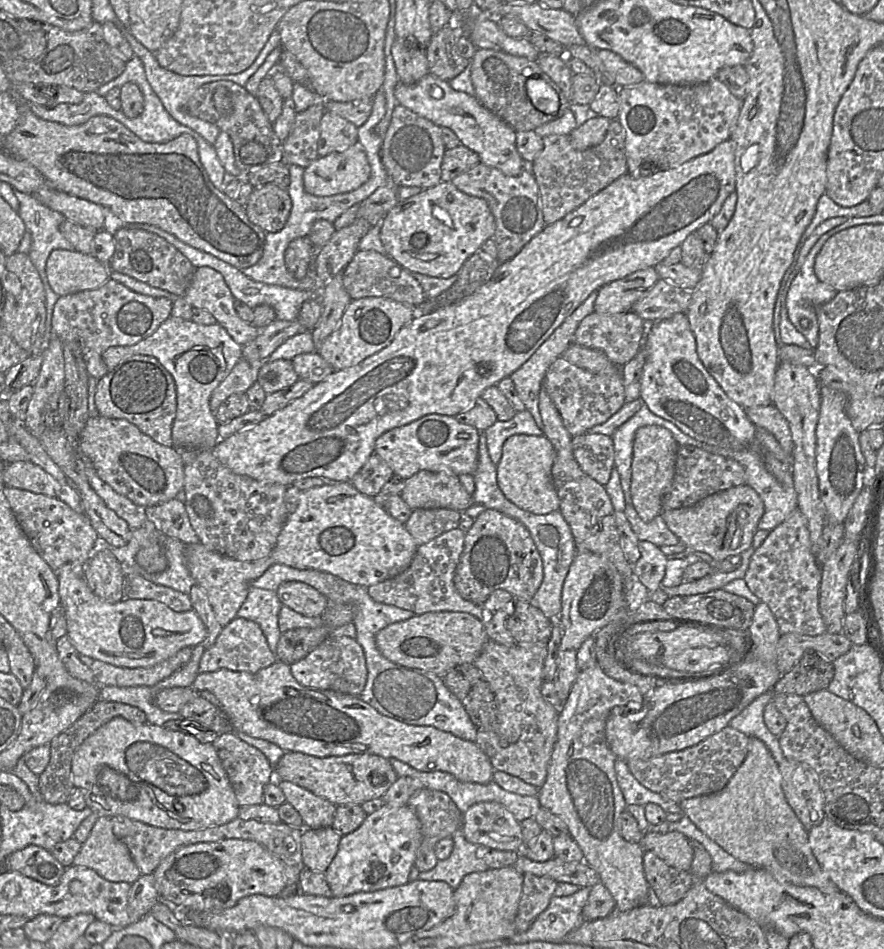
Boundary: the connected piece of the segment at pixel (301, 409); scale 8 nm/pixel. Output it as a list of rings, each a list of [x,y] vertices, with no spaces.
[[[728,139],[726,141],[723,141],[719,143],[714,149],[712,149],[710,152],[699,155],[681,165],[678,165],[676,167],[663,170],[663,171],[657,171],[654,174],[647,175],[647,176],[641,176],[638,174],[631,174],[626,173],[622,175],[620,178],[618,178],[616,181],[608,185],[606,188],[598,192],[597,194],[590,197],[585,203],[583,203],[581,206],[573,210],[572,212],[568,213],[566,216],[564,216],[562,219],[550,224],[546,225],[545,228],[538,233],[536,236],[534,236],[526,245],[525,247],[511,260],[499,264],[498,269],[494,273],[493,277],[487,281],[485,284],[480,286],[474,293],[471,295],[456,301],[454,303],[451,303],[449,305],[444,305],[442,307],[437,308],[433,312],[421,316],[419,318],[414,318],[412,321],[404,325],[395,335],[394,339],[391,341],[391,343],[378,351],[377,353],[365,358],[363,361],[358,363],[355,366],[337,370],[334,371],[331,375],[326,377],[323,381],[315,384],[312,388],[310,388],[305,394],[303,394],[298,399],[294,400],[290,404],[288,404],[286,407],[274,412],[270,416],[266,417],[263,421],[261,421],[259,424],[255,425],[252,428],[248,428],[242,431],[239,431],[226,439],[219,439],[218,442],[215,444],[215,446],[212,448],[212,453],[215,457],[219,459],[219,461],[228,467],[233,473],[238,475],[244,475],[251,477],[255,480],[261,481],[261,482],[269,482],[269,483],[277,483],[282,484],[285,486],[290,486],[297,480],[307,478],[307,477],[318,477],[326,482],[350,482],[352,478],[355,476],[355,474],[361,469],[361,467],[365,464],[365,462],[369,459],[369,457],[374,454],[374,447],[375,447],[375,441],[376,439],[382,435],[383,433],[397,427],[401,427],[404,425],[407,425],[415,420],[418,420],[424,416],[427,415],[446,415],[446,416],[456,416],[457,414],[466,411],[469,407],[472,406],[472,404],[480,398],[482,392],[487,389],[490,386],[497,385],[503,378],[509,377],[514,371],[516,371],[519,367],[521,367],[529,358],[530,356],[537,350],[537,348],[553,333],[553,331],[560,326],[563,321],[585,300],[587,297],[593,292],[598,291],[602,286],[626,277],[629,274],[634,273],[637,270],[645,269],[648,267],[655,267],[657,264],[662,262],[662,260],[669,254],[669,252],[677,247],[681,246],[682,242],[693,232],[695,232],[699,227],[701,227],[705,223],[710,223],[712,218],[721,210],[721,207],[726,200],[726,198],[733,192],[735,192],[735,178],[736,171],[735,171],[735,143],[733,140]]]

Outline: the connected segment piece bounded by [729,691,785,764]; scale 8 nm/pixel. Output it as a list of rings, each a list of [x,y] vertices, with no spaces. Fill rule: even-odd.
[[[772,691],[761,694],[740,714],[734,717],[729,726],[749,737],[756,737],[764,742],[775,761],[779,764],[785,758],[779,744],[779,738],[769,731],[763,719],[763,711],[774,697]]]

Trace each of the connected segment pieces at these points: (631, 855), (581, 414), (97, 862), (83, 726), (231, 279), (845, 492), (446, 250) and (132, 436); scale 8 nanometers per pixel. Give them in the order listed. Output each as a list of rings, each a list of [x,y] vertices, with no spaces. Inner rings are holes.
[[[597,662],[580,670],[566,701],[559,709],[557,739],[546,780],[537,794],[541,807],[565,822],[569,835],[583,852],[584,861],[598,873],[599,881],[612,894],[616,911],[628,911],[647,904],[649,885],[643,868],[644,849],[640,844],[626,841],[620,834],[619,818],[627,804],[618,785],[614,768],[618,758],[606,741],[605,727],[613,708],[627,706],[631,710],[640,710],[644,701],[645,696],[635,685],[623,683],[607,676]]]
[[[563,356],[549,366],[543,386],[572,437],[606,422],[626,402],[621,370],[612,375],[593,373],[577,367]]]
[[[99,816],[72,865],[93,869],[111,882],[132,884],[142,875],[127,846],[114,835],[107,816]]]
[[[98,700],[75,723],[52,739],[49,743],[51,752],[49,763],[45,770],[39,775],[40,796],[45,802],[50,804],[63,804],[68,802],[75,788],[71,775],[71,765],[75,751],[80,747],[84,740],[96,730],[116,717],[124,718],[136,725],[148,724],[145,713],[136,707],[118,702]]]
[[[124,224],[124,225],[125,226],[123,227],[145,230],[165,239],[168,243],[170,243],[175,248],[177,248],[192,263],[192,265],[196,269],[199,267],[210,267],[216,270],[223,276],[227,286],[229,287],[233,297],[236,300],[241,301],[242,303],[248,305],[252,309],[260,305],[268,305],[274,309],[277,320],[285,320],[285,321],[294,320],[297,317],[302,307],[302,304],[305,301],[315,296],[315,293],[309,290],[287,288],[287,287],[271,285],[271,284],[255,281],[247,277],[246,275],[244,275],[242,270],[239,270],[238,268],[235,268],[227,264],[226,262],[214,257],[211,254],[208,254],[206,252],[193,248],[181,242],[172,234],[169,234],[156,226],[149,225],[149,224]]]
[[[820,386],[820,410],[816,426],[816,473],[820,499],[826,511],[827,524],[843,523],[854,501],[864,487],[865,459],[857,432],[845,413],[846,396],[835,389]]]
[[[441,181],[399,201],[385,214],[379,226],[380,239],[388,256],[412,273],[436,278],[457,275],[466,260],[479,252],[483,243],[493,238],[496,230],[495,218],[487,201],[460,191],[451,181]]]
[[[90,416],[80,432],[78,448],[101,480],[139,506],[169,501],[183,490],[184,463],[180,451],[155,442],[126,419]]]

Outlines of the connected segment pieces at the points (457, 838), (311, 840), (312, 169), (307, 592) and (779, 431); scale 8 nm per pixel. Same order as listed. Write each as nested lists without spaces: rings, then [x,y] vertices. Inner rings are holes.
[[[461,829],[452,835],[453,850],[444,860],[438,860],[436,866],[419,874],[424,881],[444,881],[453,890],[457,889],[463,878],[470,873],[483,872],[488,865],[476,857],[477,845],[468,842]]]
[[[332,827],[303,828],[301,837],[303,867],[325,873],[337,854],[342,835]]]
[[[356,143],[343,151],[318,157],[304,168],[303,184],[307,193],[333,196],[353,191],[370,177],[370,165],[363,147]]]
[[[283,582],[276,592],[283,605],[309,617],[321,616],[330,605],[322,593],[304,582]]]
[[[773,404],[746,408],[746,415],[757,428],[770,432],[781,448],[793,456],[794,443],[789,424],[783,414]]]

